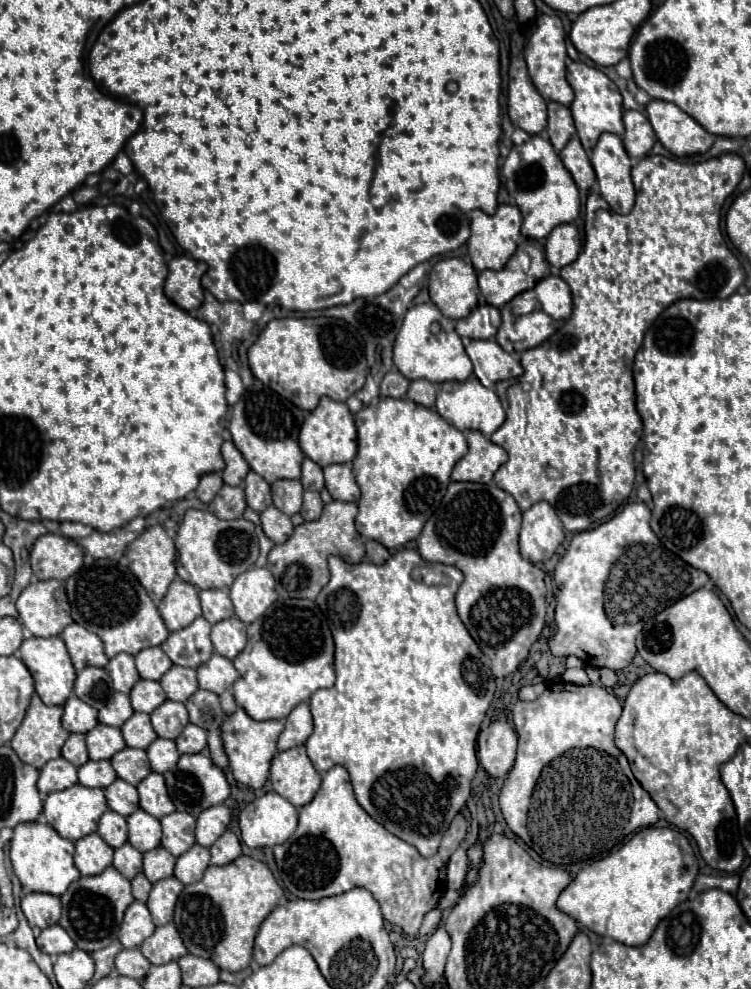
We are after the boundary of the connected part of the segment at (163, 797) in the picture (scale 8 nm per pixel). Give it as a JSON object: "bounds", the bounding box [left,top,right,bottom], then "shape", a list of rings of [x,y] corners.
{"bounds":[137,771,175,817],"shape":[[[151,771],[139,785],[137,785],[137,791],[139,791],[139,805],[143,811],[147,811],[149,815],[153,817],[163,817],[163,815],[169,815],[175,811],[175,805],[173,801],[169,799],[167,795],[167,789],[165,789],[165,781],[163,781],[163,775],[161,773],[155,773]]]}

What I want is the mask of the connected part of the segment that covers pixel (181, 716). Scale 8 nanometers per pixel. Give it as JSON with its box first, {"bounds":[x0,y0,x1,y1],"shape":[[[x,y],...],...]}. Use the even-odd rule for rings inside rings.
{"bounds":[151,699,189,739],"shape":[[[167,699],[163,705],[159,705],[151,713],[151,723],[153,723],[153,729],[159,737],[175,739],[183,731],[183,727],[189,723],[187,709],[183,703]]]}

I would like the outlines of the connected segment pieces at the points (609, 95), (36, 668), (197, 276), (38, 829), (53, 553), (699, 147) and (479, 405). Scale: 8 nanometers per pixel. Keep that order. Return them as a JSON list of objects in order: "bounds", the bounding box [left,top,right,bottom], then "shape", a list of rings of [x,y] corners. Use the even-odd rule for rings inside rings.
[{"bounds":[567,61,623,151],"shape":[[[571,61],[567,65],[567,81],[575,91],[575,99],[571,103],[571,113],[575,119],[575,127],[577,127],[577,135],[585,147],[585,151],[591,151],[599,139],[601,133],[615,133],[615,135],[623,135],[623,105],[621,105],[621,93],[617,91],[615,83],[601,73],[595,67],[589,67],[581,61]]]},{"bounds":[19,637,75,705],"shape":[[[29,637],[19,647],[23,663],[29,667],[35,679],[35,691],[45,705],[63,705],[73,691],[75,683],[75,669],[71,657],[67,655],[67,647],[61,637]]]},{"bounds":[165,255,207,311],"shape":[[[187,255],[175,257],[169,263],[169,275],[165,279],[165,295],[185,311],[195,311],[203,305],[201,277],[207,271],[205,263],[199,263]]]},{"bounds":[9,821,81,895],"shape":[[[29,821],[29,823],[19,823],[13,829],[13,839],[9,841],[11,851],[11,865],[15,875],[19,877],[23,885],[23,893],[39,892],[51,893],[51,895],[63,895],[67,887],[81,877],[79,869],[73,863],[73,841],[61,837],[53,827],[43,825],[39,821]]]},{"bounds":[31,533,83,581],"shape":[[[45,533],[31,549],[31,569],[39,579],[65,581],[83,565],[81,547],[63,535]]]},{"bounds":[645,99,715,157],"shape":[[[653,99],[645,107],[655,135],[677,157],[705,153],[715,137],[707,133],[693,117],[683,113],[675,103]]]},{"bounds":[435,377,505,435],"shape":[[[469,377],[467,381],[459,381],[459,383],[457,381],[441,383],[435,407],[437,407],[437,413],[449,425],[457,427],[459,431],[475,429],[475,431],[481,431],[483,435],[491,435],[505,421],[505,411],[503,411],[503,405],[501,405],[499,397],[495,395],[495,391],[483,387],[481,381],[475,379],[475,377]]]}]

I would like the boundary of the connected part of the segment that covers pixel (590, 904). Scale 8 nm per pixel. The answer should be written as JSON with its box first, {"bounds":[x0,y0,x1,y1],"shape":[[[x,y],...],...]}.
{"bounds":[557,827,697,947],"shape":[[[645,827],[619,851],[581,869],[559,895],[557,907],[597,935],[639,947],[649,941],[657,923],[687,899],[697,873],[693,847],[677,829]]]}

